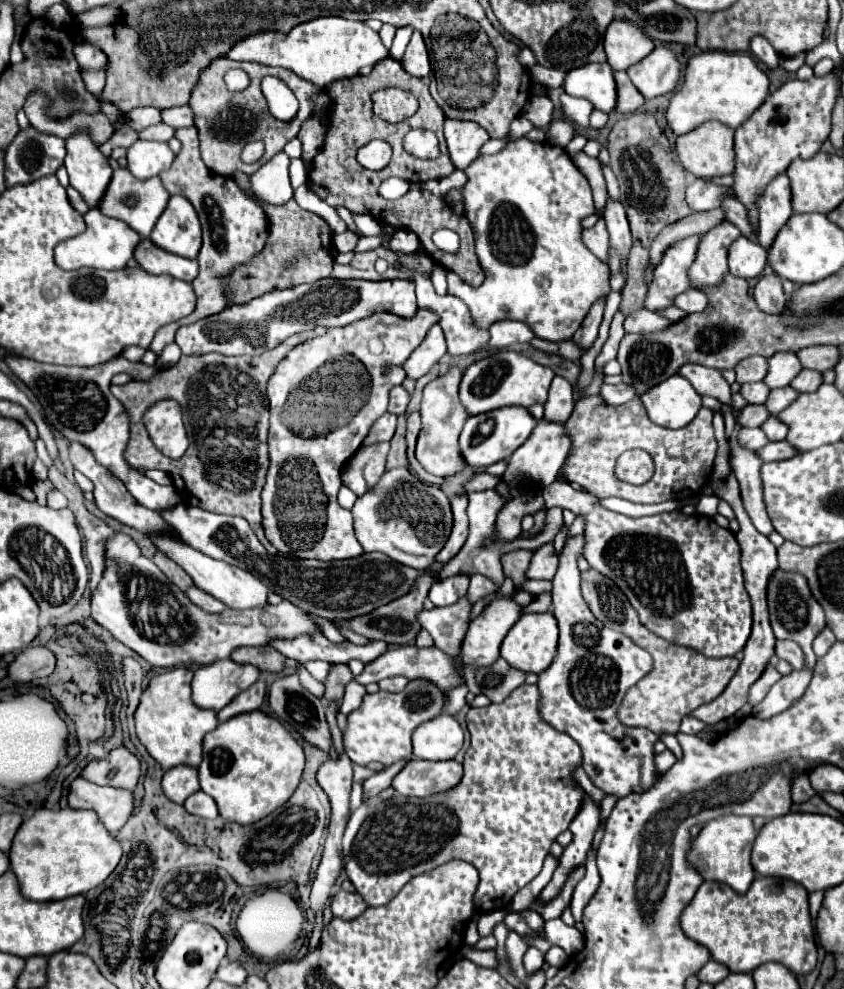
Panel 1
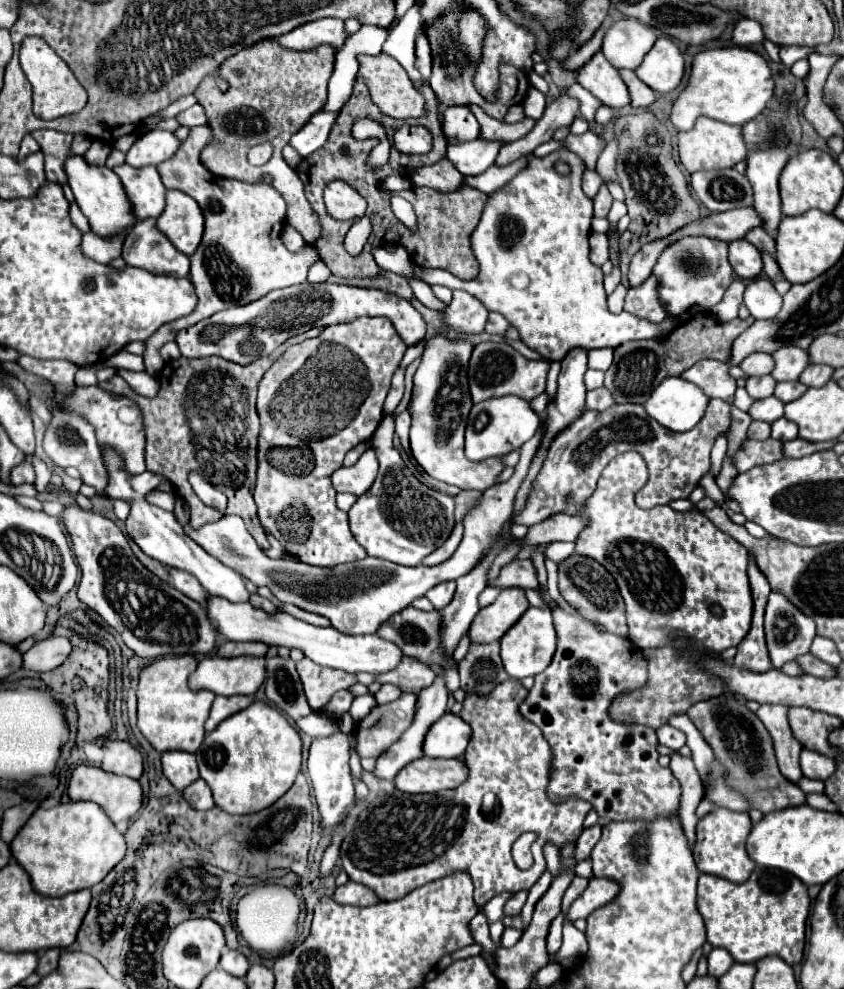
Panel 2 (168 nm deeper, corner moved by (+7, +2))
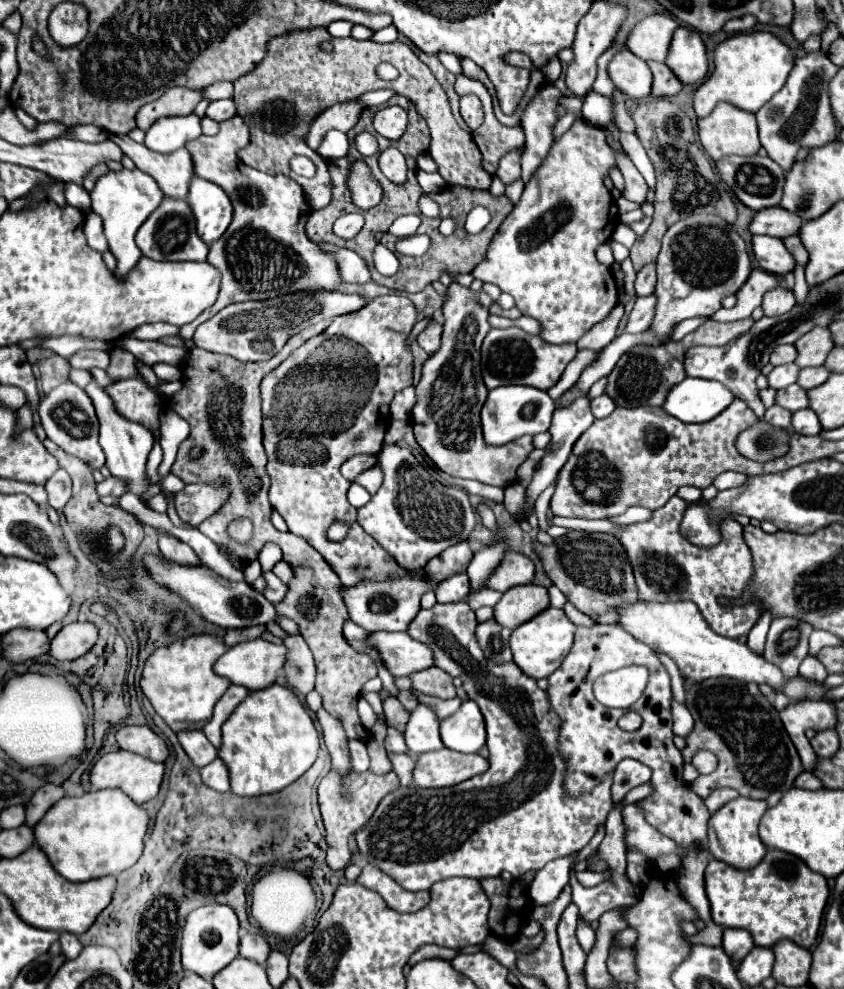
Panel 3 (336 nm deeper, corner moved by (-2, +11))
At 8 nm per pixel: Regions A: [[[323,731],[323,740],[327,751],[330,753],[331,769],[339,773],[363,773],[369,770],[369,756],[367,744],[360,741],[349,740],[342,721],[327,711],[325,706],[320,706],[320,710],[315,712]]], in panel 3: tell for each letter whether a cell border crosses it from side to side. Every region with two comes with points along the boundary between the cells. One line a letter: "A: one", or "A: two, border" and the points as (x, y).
A: two, border (349, 740), (348, 754), (351, 770)

